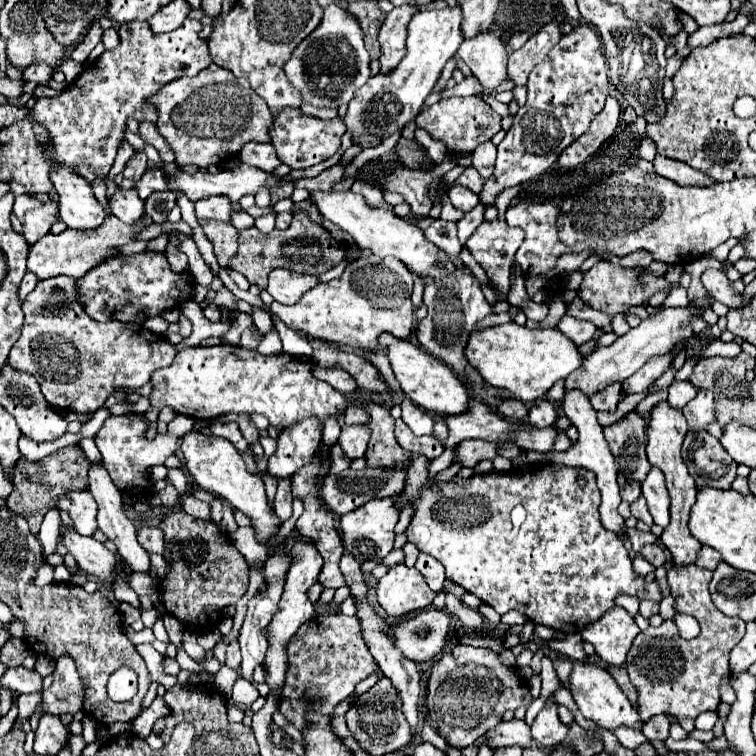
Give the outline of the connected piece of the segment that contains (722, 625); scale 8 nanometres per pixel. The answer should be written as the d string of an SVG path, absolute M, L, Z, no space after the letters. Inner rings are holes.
M682 566L668 570L668 586L676 604L678 614L690 614L700 622L700 636L694 640L684 640L672 620L666 620L660 628L648 626L640 632L626 658L626 670L630 682L638 690L638 714L646 722L656 714L670 714L678 720L696 718L702 712L716 710L720 704L720 678L730 674L728 656L732 648L742 640L746 622L742 618L730 618L722 614L710 600L708 582L712 572L700 566Z

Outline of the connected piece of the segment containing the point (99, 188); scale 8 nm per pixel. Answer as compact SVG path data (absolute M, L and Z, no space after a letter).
M95 179L93 182L91 182L91 187L95 197L97 198L98 202L100 202L105 212L110 214L110 207L108 206L108 200L106 198L107 187L105 182L101 179Z

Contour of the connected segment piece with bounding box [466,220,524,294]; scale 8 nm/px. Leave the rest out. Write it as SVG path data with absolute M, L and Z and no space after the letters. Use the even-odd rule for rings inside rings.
M492 220L482 222L466 240L466 246L474 260L486 270L490 284L498 292L508 294L510 268L522 242L524 232L520 228L510 228L504 220Z

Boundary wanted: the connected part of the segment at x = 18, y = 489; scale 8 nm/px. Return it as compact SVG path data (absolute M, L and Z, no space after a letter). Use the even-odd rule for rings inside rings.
M66 446L58 452L42 458L40 462L28 462L26 458L20 458L16 464L16 470L14 470L14 478L12 478L14 492L10 494L6 504L10 510L14 510L16 514L26 518L26 522L30 524L30 532L36 536L44 514L50 508L58 508L56 498L64 496L70 490L88 490L88 466L90 466L90 462L78 446Z

